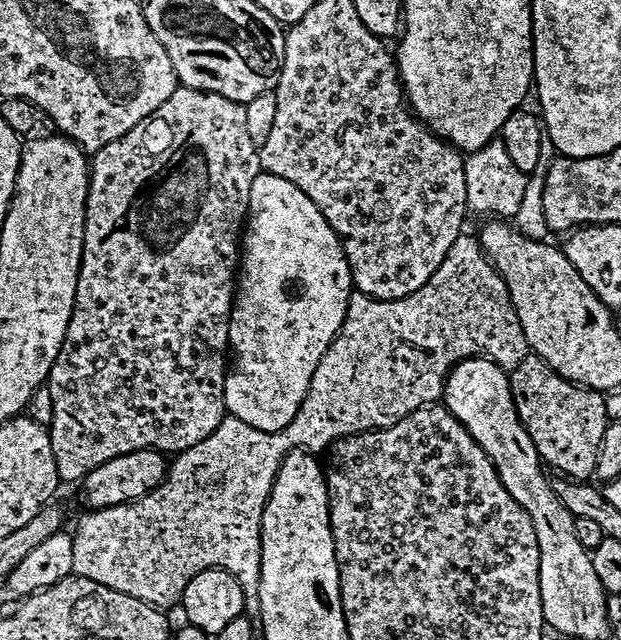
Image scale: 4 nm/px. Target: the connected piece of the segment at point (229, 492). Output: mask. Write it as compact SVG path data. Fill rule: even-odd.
M459 236L455 243L451 243L451 251L447 251L435 275L431 275L419 291L394 301L380 301L378 297L356 291L350 293L345 321L336 339L327 347L323 359L319 359L319 367L315 367L315 375L311 375L307 395L286 429L278 433L259 431L251 427L251 423L243 423L243 419L227 415L219 427L207 435L207 439L195 443L190 449L180 450L174 461L172 458L164 481L146 497L128 501L126 505L85 511L77 529L72 530L73 573L95 579L95 583L103 583L103 587L123 591L123 595L143 599L149 605L166 607L180 602L187 583L199 571L225 569L241 584L245 593L245 609L260 610L261 516L279 471L279 463L290 449L304 447L310 451L325 451L340 437L385 429L411 411L440 402L449 370L467 357L484 355L508 371L530 353L505 281L476 236Z

